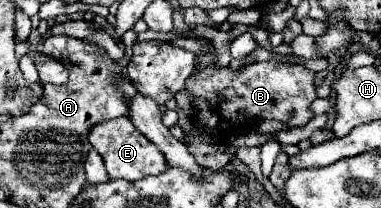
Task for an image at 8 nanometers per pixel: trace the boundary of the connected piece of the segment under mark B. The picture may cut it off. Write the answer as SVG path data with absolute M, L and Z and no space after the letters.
M206 50L198 56L198 74L186 80L186 92L192 96L192 130L184 132L182 142L190 148L190 154L194 154L196 162L202 168L220 170L228 166L228 162L234 160L234 154L230 150L216 150L214 142L222 142L228 136L240 134L240 130L250 130L250 126L262 122L262 120L278 120L286 124L288 128L302 128L306 126L314 114L310 110L310 104L318 98L316 86L314 86L314 72L306 70L300 64L282 64L274 60L266 62L254 62L248 64L242 70L228 70L228 68L216 68L214 64L214 50Z

